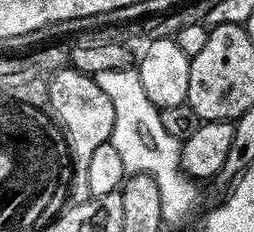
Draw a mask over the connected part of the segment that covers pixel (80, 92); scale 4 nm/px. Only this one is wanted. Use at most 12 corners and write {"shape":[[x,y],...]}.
{"shape":[[62,68],[46,89],[71,155],[70,203],[89,202],[89,158],[113,134],[94,75]]}

